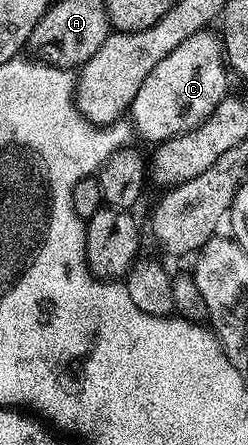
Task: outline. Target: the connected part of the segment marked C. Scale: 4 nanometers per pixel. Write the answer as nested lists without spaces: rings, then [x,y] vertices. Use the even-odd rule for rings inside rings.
[[[209,28],[195,32],[195,36],[187,36],[187,40],[183,40],[175,52],[169,53],[165,59],[159,60],[159,64],[155,64],[155,68],[151,68],[147,80],[143,80],[139,93],[135,95],[131,107],[131,124],[138,135],[142,134],[152,144],[183,136],[203,125],[215,112],[215,108],[219,108],[219,104],[230,93],[229,78],[231,74],[225,64],[225,50],[221,46],[220,37]]]

